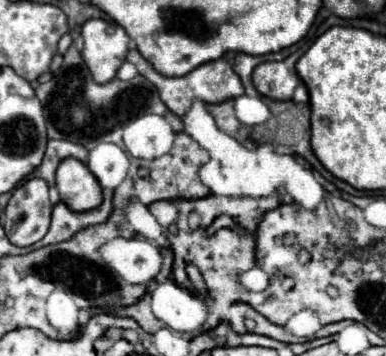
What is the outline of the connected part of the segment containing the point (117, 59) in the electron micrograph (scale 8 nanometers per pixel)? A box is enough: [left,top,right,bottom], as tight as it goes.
[81,19,129,83]

